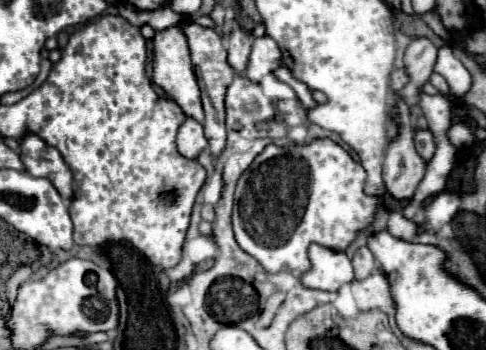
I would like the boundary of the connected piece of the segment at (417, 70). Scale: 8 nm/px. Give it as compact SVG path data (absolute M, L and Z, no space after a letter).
M422 36L422 38L414 38L410 42L406 56L404 56L404 64L406 64L406 72L410 76L410 82L404 86L404 90L400 94L406 100L406 104L418 102L416 96L434 70L436 54L438 54L438 48L430 42L430 38Z

